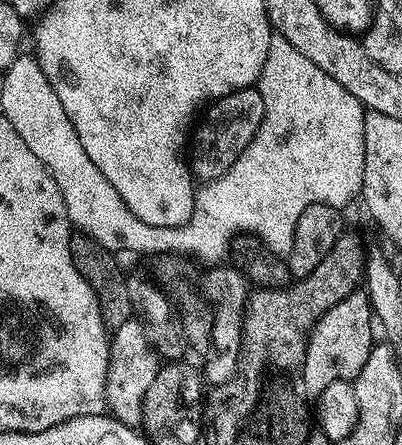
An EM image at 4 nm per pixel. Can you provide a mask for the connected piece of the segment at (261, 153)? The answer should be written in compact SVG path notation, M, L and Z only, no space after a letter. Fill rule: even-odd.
M274 34L270 38L270 50L266 50L266 66L262 66L260 71L258 87L262 94L262 102L272 107L272 116L262 118L262 126L258 130L258 134L252 139L252 144L246 146L246 150L238 158L238 162L234 162L234 166L230 166L230 170L226 170L226 174L205 183L202 190L197 191L196 210L192 212L191 219L194 225L196 224L196 240L184 240L178 246L182 252L193 252L196 256L205 256L206 259L212 260L208 262L219 261L219 256L223 252L225 255L229 251L232 237L242 232L258 234L261 240L270 238L271 249L288 251L288 240L291 238L290 229L296 225L300 217L296 210L306 210L306 206L314 206L315 204L329 204L335 208L343 209L344 204L350 203L355 196L357 199L361 195L364 187L364 114L366 109L363 104L358 102L358 98L354 98L354 94L342 90L342 86L338 86L332 78L322 70L318 70L318 66L314 66L314 62L310 62L310 58L302 58L302 54L298 54L298 50L294 50L294 46L290 46L290 42L286 42L286 38L279 34Z

